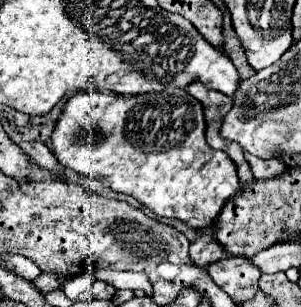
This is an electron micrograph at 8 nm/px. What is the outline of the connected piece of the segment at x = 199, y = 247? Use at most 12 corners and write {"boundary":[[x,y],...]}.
{"boundary":[[215,223],[201,231],[191,243],[191,259],[201,269],[225,257],[225,251],[211,239]]}

